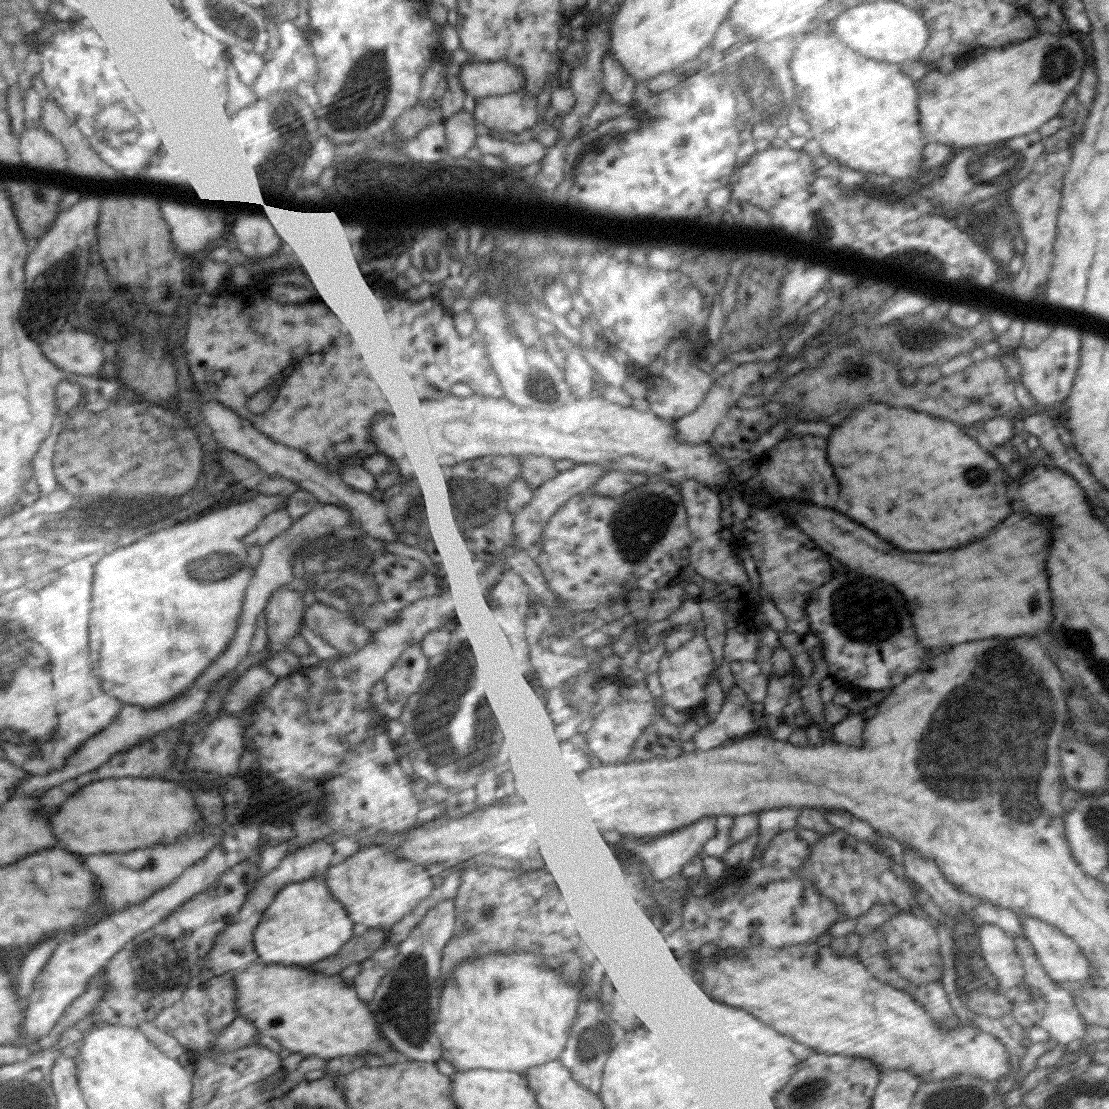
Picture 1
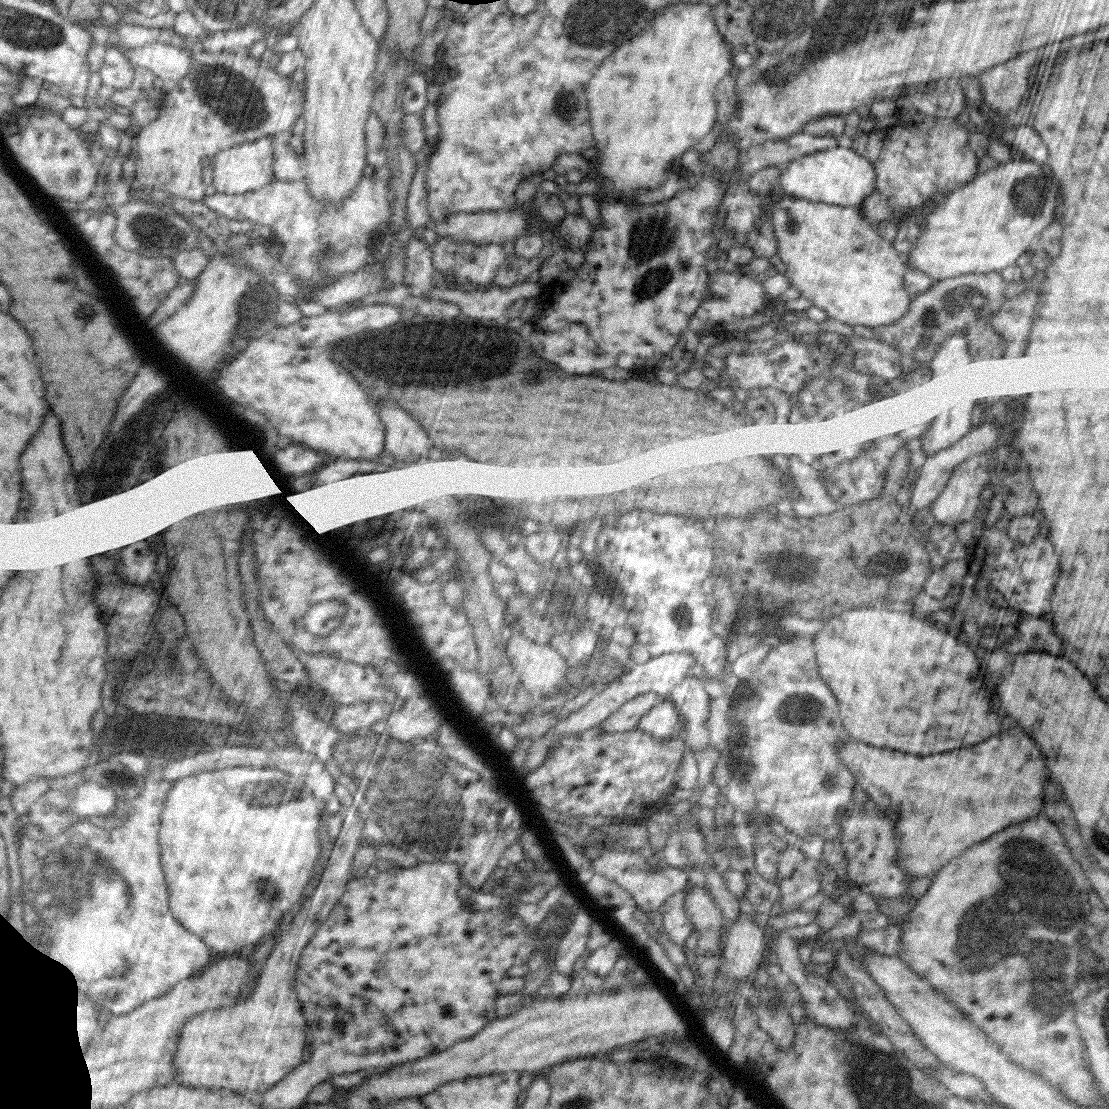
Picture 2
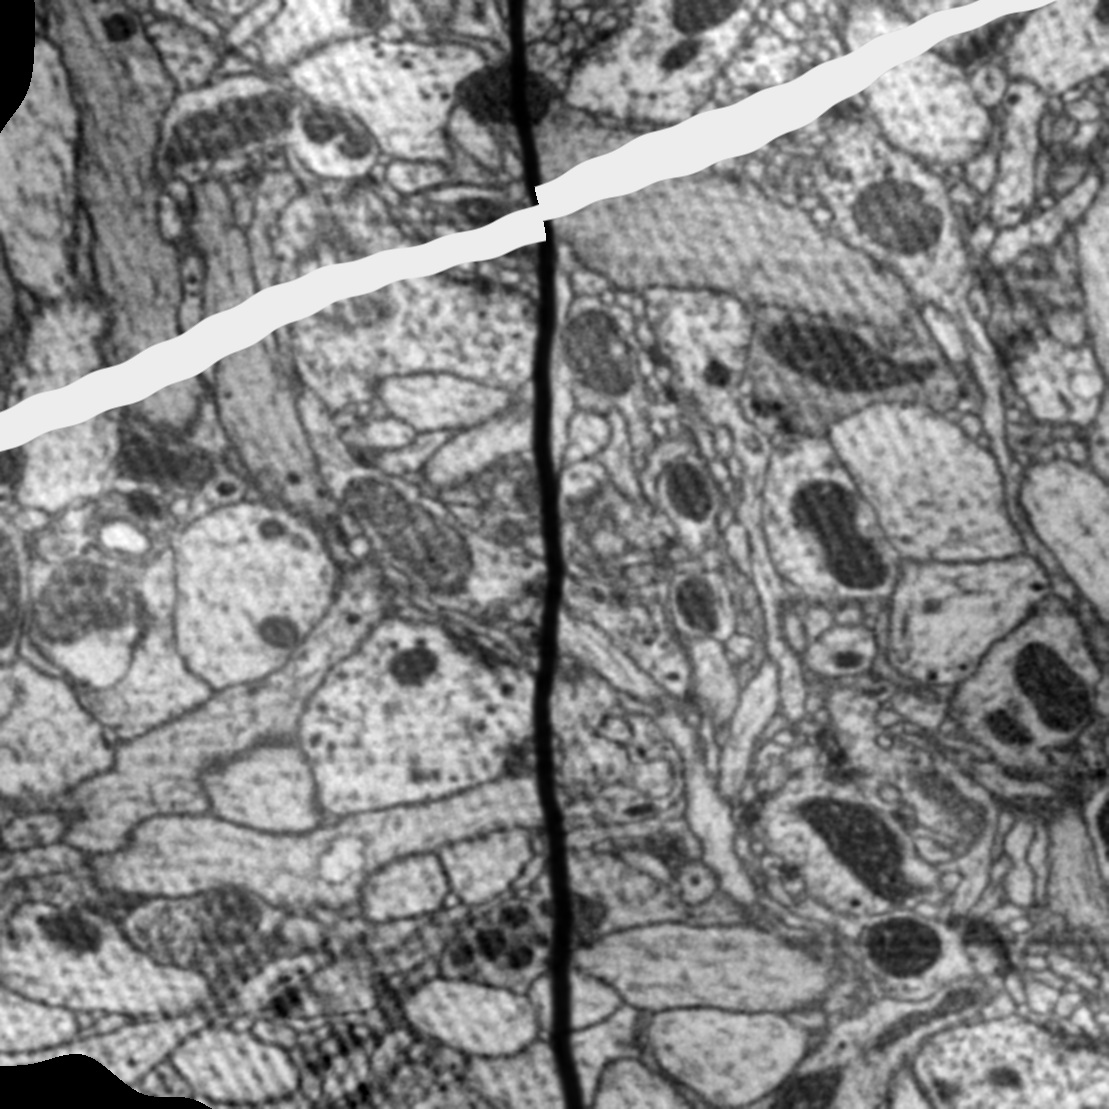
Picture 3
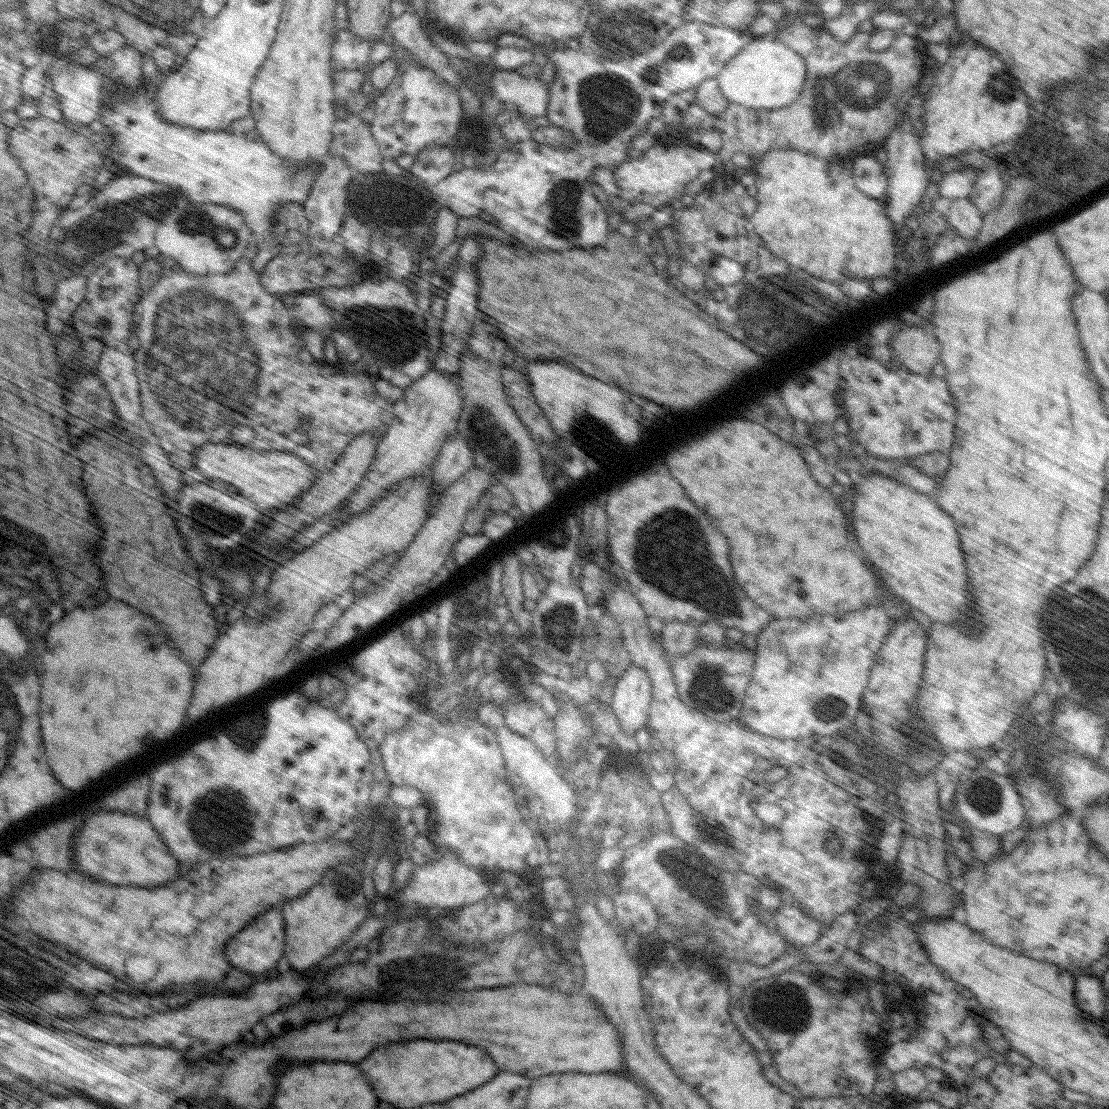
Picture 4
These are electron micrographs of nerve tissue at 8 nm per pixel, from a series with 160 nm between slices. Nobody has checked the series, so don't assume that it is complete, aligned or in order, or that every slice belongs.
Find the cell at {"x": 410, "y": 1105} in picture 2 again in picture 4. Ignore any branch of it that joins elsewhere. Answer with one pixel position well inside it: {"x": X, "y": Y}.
{"x": 258, "y": 946}

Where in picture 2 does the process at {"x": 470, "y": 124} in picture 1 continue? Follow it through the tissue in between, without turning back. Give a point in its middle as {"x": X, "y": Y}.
{"x": 419, "y": 273}

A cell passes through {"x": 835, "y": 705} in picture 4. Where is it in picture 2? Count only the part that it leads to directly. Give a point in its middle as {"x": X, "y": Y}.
{"x": 945, "y": 804}

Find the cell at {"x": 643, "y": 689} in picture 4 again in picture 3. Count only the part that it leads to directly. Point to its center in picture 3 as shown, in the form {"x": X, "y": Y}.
{"x": 761, "y": 698}

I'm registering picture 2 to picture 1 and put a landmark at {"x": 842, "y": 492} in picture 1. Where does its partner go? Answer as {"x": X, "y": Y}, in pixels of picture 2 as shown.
{"x": 844, "y": 703}

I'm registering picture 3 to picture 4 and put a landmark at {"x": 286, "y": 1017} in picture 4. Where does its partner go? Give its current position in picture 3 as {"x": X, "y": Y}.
{"x": 454, "y": 960}

